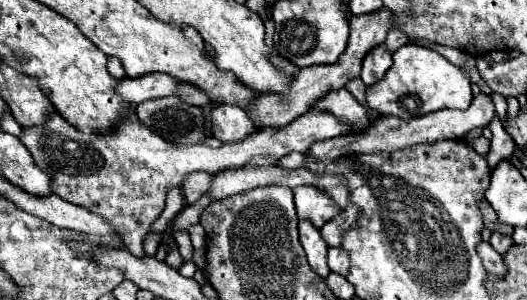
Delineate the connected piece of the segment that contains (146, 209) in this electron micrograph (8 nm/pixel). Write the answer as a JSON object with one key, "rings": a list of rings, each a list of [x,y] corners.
{"rings":[[[127,111],[123,123],[109,135],[87,135],[71,127],[59,113],[53,113],[53,117],[49,117],[43,127],[23,127],[23,135],[19,139],[33,155],[35,165],[39,165],[39,169],[49,175],[51,193],[107,219],[117,229],[117,233],[123,235],[125,247],[133,255],[141,257],[143,237],[151,231],[153,221],[165,207],[167,187],[181,187],[189,173],[207,171],[215,175],[223,169],[243,167],[257,155],[281,159],[291,151],[305,153],[311,143],[333,139],[343,133],[347,133],[347,127],[333,115],[323,111],[309,111],[285,125],[285,129],[261,129],[243,141],[221,145],[219,149],[211,149],[203,143],[171,145],[141,125],[135,111]]]}

